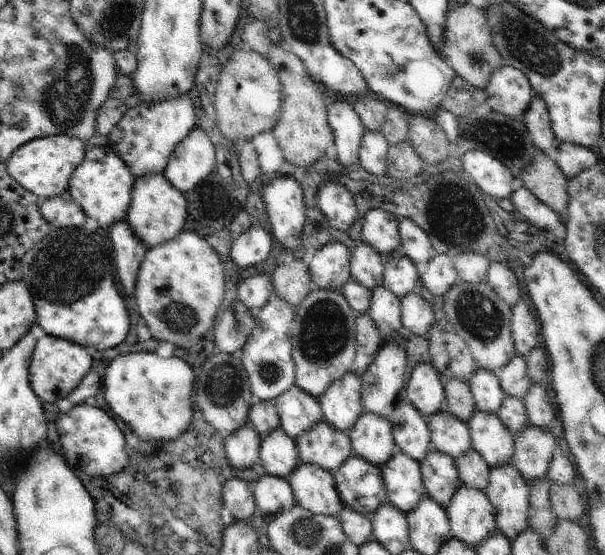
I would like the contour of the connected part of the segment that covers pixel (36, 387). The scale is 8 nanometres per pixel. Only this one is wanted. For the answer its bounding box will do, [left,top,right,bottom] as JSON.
[30,335,92,403]

